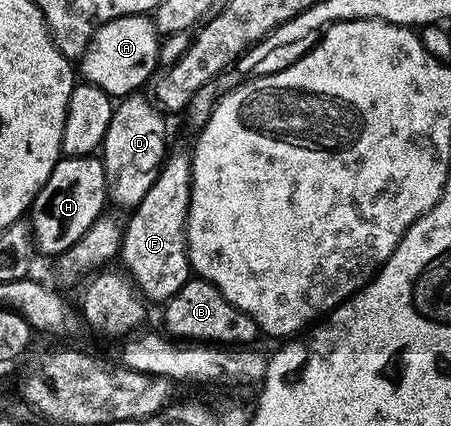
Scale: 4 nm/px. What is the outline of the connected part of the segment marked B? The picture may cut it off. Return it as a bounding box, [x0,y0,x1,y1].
[162,276,260,346]

